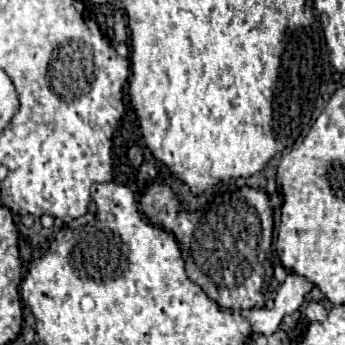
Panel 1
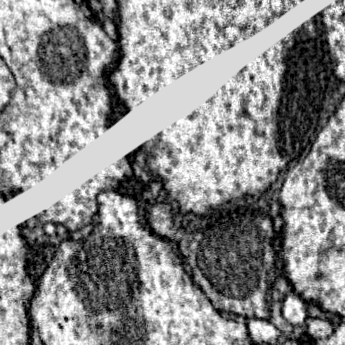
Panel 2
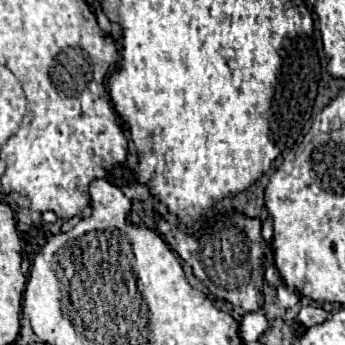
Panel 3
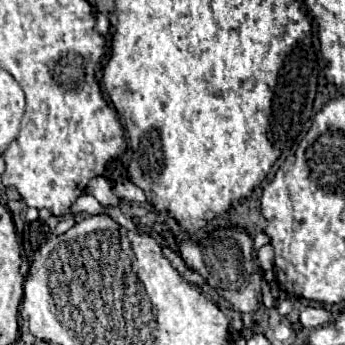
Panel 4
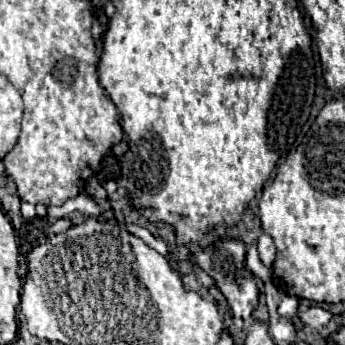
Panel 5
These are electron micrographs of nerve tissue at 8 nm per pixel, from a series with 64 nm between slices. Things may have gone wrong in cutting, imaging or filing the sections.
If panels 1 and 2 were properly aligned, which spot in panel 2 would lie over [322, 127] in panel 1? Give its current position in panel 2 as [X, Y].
[328, 137]

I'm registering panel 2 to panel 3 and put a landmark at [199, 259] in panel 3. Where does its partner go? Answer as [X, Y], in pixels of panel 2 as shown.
[203, 266]

